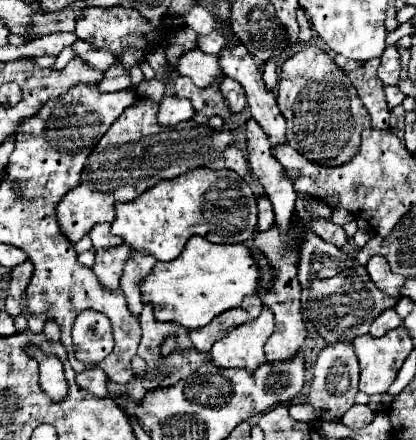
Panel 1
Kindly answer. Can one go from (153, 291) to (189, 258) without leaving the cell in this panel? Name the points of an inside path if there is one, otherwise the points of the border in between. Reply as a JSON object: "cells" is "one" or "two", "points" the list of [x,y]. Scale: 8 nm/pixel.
{"cells":"one","points":[[168,276]]}

